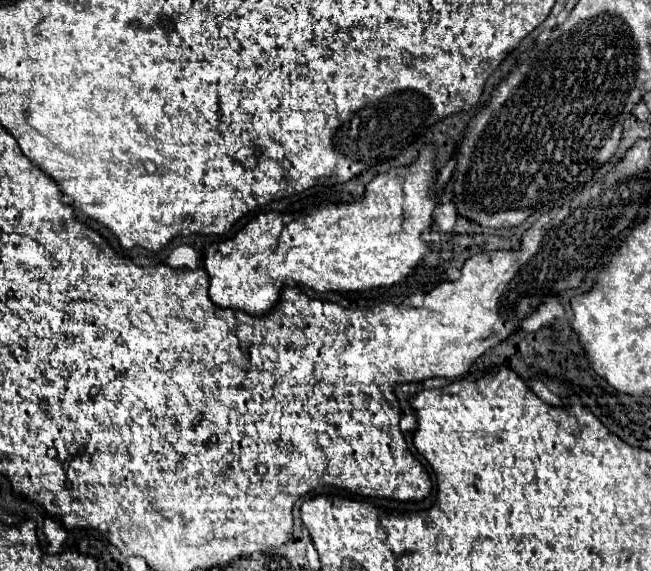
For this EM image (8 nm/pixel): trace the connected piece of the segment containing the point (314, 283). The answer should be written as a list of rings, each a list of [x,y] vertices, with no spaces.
[[[423,146],[419,160],[409,166],[409,168],[393,168],[387,174],[379,174],[375,176],[367,188],[365,188],[365,198],[359,202],[351,202],[351,204],[319,204],[313,208],[305,208],[301,212],[293,212],[293,214],[281,214],[281,212],[263,212],[257,214],[243,230],[239,230],[237,236],[229,238],[229,240],[221,240],[221,242],[213,242],[213,244],[205,244],[203,248],[203,266],[209,272],[209,298],[213,304],[221,306],[221,308],[237,308],[247,312],[249,316],[263,316],[267,312],[271,312],[271,308],[279,302],[281,296],[281,288],[285,286],[285,282],[299,282],[307,288],[313,288],[315,292],[353,292],[353,290],[369,290],[369,288],[379,288],[379,286],[391,286],[399,280],[403,280],[415,266],[417,262],[429,252],[429,244],[421,240],[421,234],[425,230],[431,228],[431,210],[439,204],[439,198],[433,198],[429,194],[429,188],[435,184],[435,172],[433,172],[433,158],[435,158],[435,148],[433,146]]]

